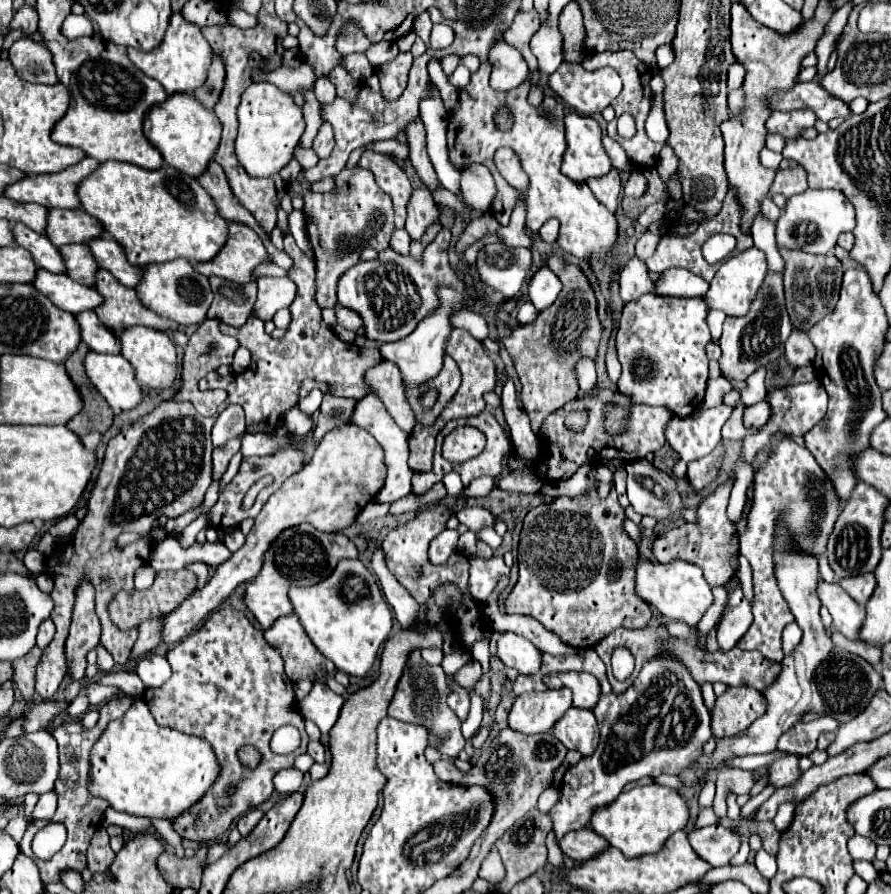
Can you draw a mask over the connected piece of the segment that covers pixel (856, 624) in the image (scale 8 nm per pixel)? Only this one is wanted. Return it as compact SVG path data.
M820 580L820 602L832 614L832 626L848 640L860 640L860 628L866 618L866 608L856 604L838 584Z

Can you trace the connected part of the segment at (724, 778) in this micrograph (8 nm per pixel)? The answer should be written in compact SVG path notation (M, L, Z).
M724 767L716 778L716 798L714 798L714 812L724 820L726 818L726 796L728 794L748 794L754 786L752 778L746 778L746 772L734 767Z

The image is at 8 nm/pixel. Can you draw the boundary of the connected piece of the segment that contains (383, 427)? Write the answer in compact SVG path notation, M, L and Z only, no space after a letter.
M364 396L362 400L356 402L356 408L352 412L352 422L362 426L364 430L368 430L376 440L378 444L382 446L384 450L384 462L386 462L386 470L388 470L388 476L386 476L386 482L384 486L380 488L376 500L378 504L392 504L396 502L398 498L402 496L408 496L412 492L412 484L410 484L410 478L412 478L412 470L408 468L408 434L402 432L396 422L390 418L390 414L386 412L384 404L380 402L378 396Z

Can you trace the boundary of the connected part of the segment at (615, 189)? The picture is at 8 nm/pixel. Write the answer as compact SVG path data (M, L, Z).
M612 168L612 172L600 180L588 180L590 190L594 192L594 196L610 210L616 212L618 208L618 198L620 198L620 190L622 190L622 182L618 172Z

